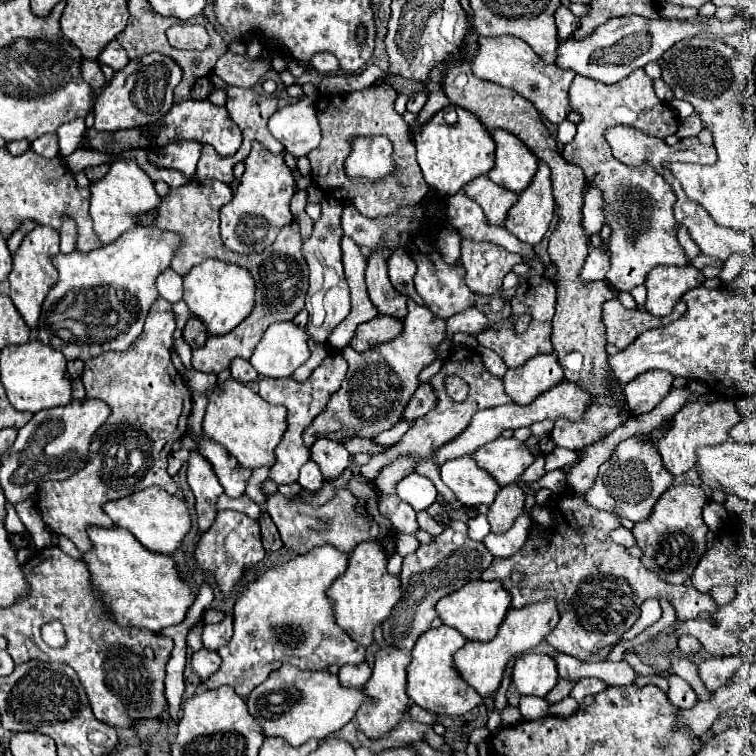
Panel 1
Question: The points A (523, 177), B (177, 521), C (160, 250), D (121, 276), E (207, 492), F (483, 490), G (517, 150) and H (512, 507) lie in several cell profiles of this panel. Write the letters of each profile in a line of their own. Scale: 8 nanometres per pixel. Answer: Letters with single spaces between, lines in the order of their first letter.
A G
B
C D
E
F
H

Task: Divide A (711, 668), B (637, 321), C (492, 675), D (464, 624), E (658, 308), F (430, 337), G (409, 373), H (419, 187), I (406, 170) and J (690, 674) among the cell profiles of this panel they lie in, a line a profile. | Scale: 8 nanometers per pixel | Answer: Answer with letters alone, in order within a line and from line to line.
A
B
C
D
E
F G
H I
J

